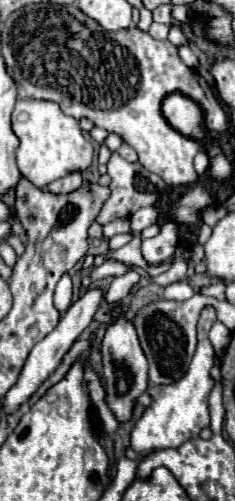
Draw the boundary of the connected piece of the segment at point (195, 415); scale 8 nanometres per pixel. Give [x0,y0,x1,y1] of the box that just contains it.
[132,306,216,456]

